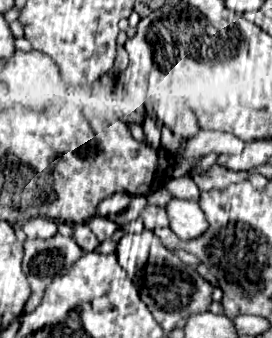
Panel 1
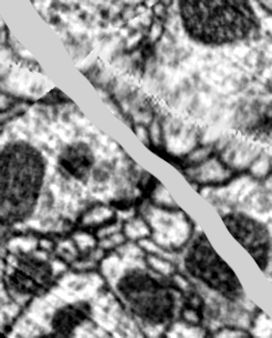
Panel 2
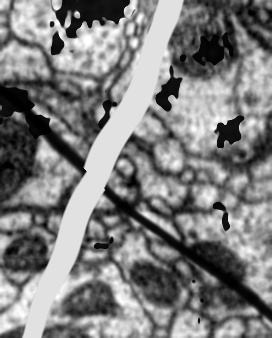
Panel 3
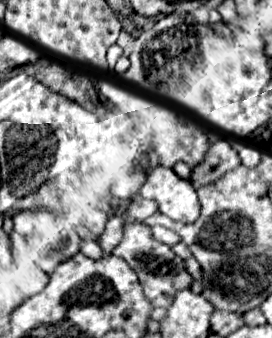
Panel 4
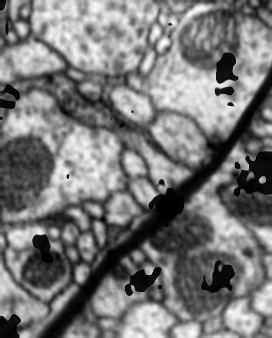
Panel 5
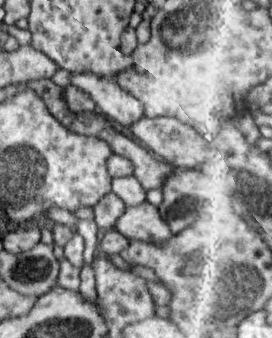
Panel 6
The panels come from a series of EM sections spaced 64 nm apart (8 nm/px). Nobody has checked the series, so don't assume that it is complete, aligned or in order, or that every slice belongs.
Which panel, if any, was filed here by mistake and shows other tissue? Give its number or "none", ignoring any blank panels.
none

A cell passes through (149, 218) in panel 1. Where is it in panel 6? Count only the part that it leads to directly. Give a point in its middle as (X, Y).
(113, 243)

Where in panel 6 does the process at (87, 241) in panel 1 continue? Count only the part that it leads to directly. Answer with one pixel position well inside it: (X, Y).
(61, 234)

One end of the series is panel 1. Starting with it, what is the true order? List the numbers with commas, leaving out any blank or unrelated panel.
1, 2, 3, 4, 5, 6

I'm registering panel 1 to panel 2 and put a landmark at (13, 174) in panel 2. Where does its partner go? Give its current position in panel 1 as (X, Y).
(4, 176)

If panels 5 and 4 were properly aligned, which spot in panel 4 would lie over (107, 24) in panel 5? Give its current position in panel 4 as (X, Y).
(66, 41)

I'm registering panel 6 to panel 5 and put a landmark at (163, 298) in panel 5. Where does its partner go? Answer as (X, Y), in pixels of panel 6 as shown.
(180, 318)

